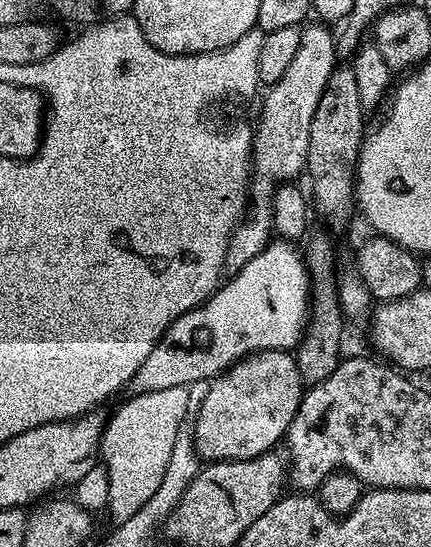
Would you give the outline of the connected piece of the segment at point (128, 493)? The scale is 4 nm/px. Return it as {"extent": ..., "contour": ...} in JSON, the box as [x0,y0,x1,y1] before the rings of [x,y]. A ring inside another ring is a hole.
{"extent":[109,387,189,521],"contour":[[[174,387],[173,389],[161,389],[160,391],[149,391],[136,394],[123,408],[119,415],[123,418],[123,424],[119,431],[123,436],[119,439],[119,483],[112,485],[109,489],[109,514],[115,521],[122,521],[133,517],[135,513],[151,497],[157,493],[161,486],[161,477],[165,477],[165,469],[169,469],[169,457],[173,457],[173,445],[177,441],[179,432],[184,430],[183,418],[189,415],[189,393],[186,387]]]}

